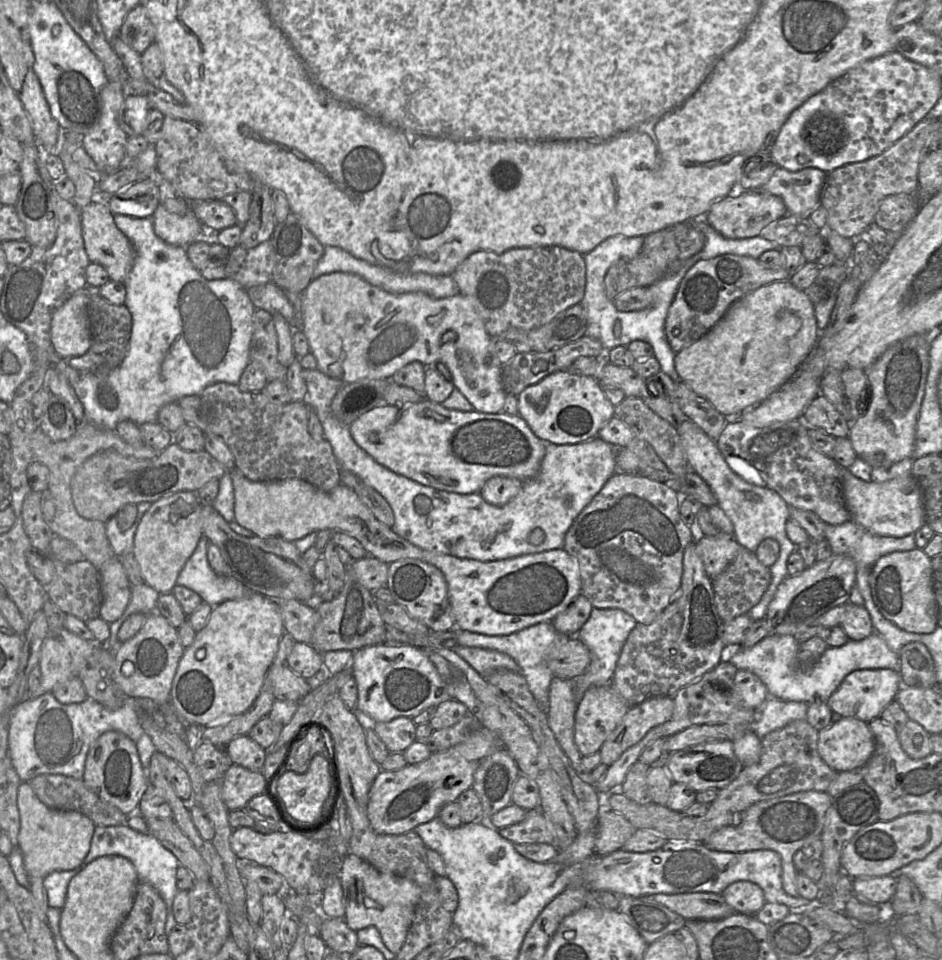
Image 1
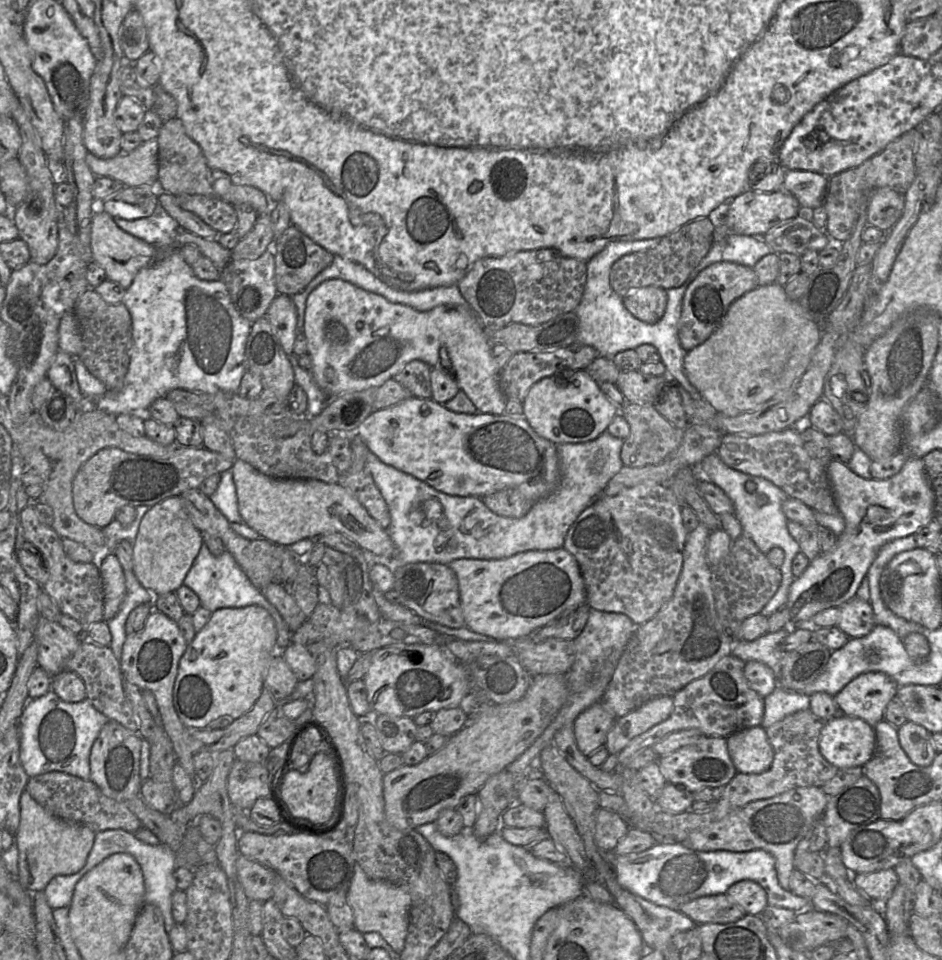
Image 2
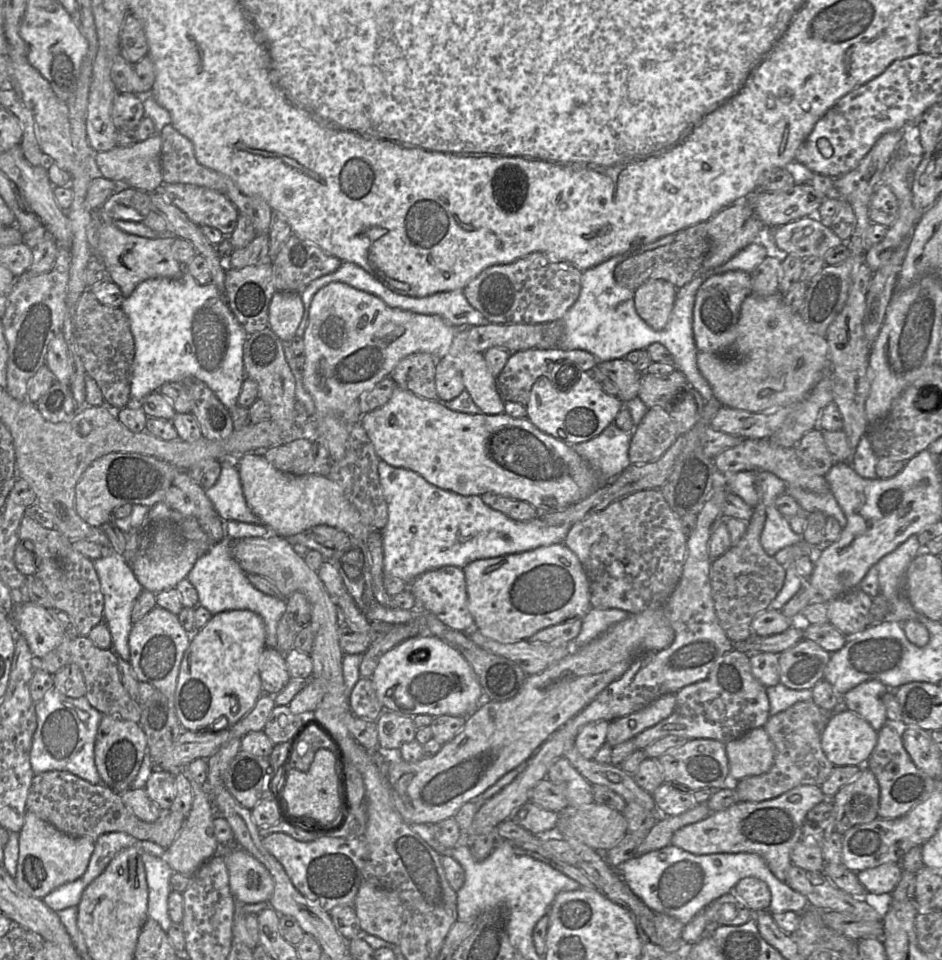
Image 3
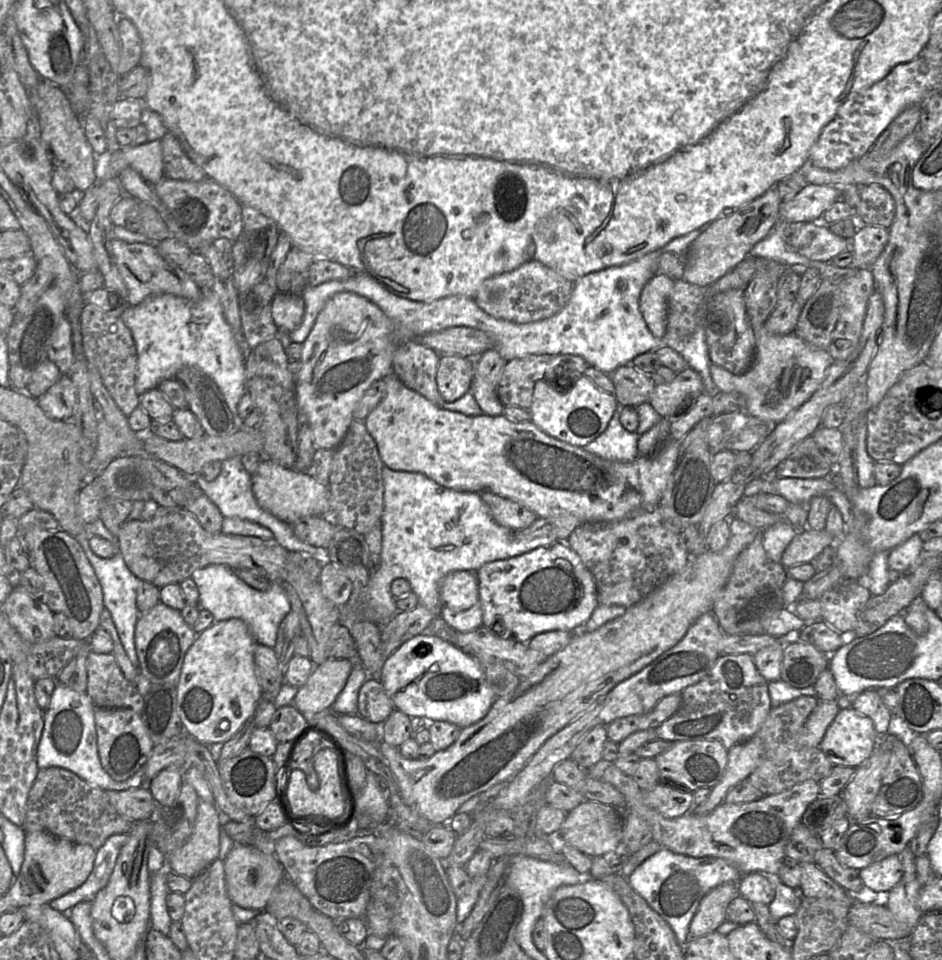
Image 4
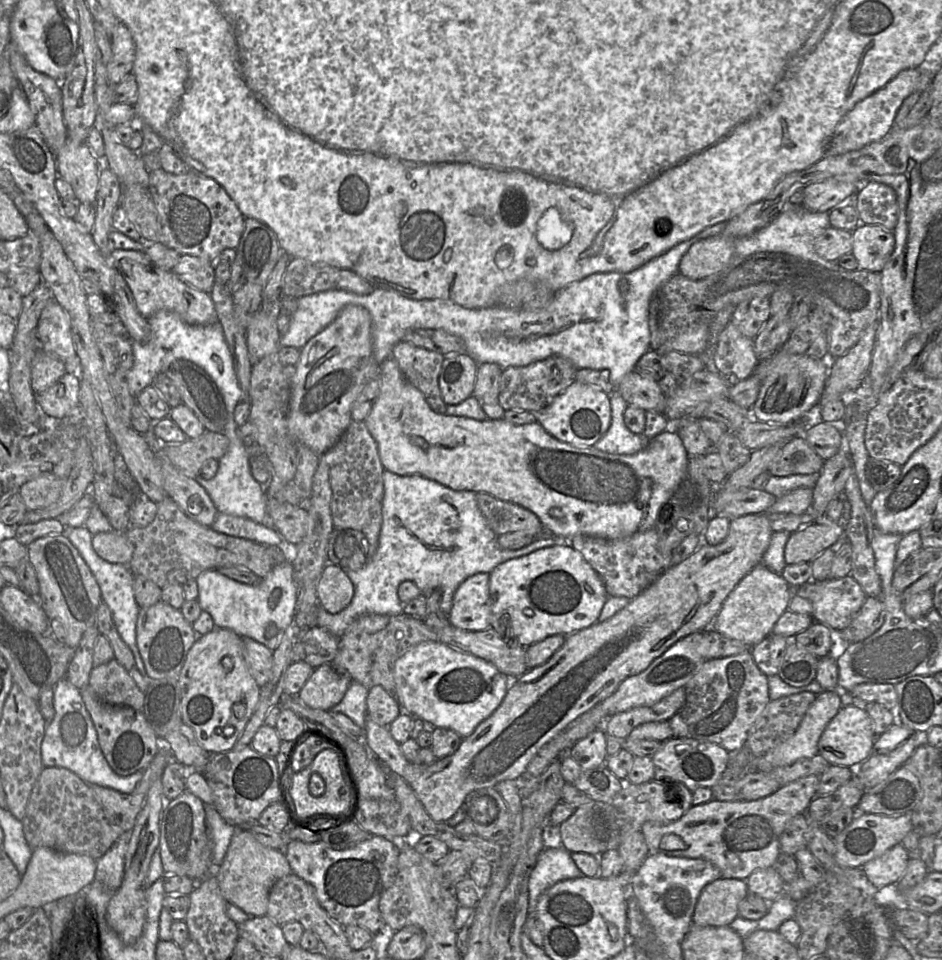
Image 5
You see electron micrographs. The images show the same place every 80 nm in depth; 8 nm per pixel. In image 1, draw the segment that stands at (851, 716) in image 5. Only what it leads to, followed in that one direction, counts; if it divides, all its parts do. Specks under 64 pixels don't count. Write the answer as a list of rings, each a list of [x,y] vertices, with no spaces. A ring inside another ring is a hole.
[[[842,718],[818,733],[818,754],[837,773],[865,766],[874,750],[869,724],[857,718]]]

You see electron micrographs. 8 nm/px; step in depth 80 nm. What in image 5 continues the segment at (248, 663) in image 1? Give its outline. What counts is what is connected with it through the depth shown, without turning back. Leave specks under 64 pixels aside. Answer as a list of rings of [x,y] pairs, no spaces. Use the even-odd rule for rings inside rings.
[[[225,628],[198,636],[190,648],[178,676],[182,722],[193,730],[195,738],[210,754],[232,750],[253,715],[260,697],[260,688],[246,665],[243,637]]]

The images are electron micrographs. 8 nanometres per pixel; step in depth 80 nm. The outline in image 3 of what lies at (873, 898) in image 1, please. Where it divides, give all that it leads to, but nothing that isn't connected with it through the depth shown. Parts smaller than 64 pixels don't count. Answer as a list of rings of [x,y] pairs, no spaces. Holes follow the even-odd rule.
[[[889,862],[856,874],[867,892],[875,895],[891,894],[901,879],[902,868],[899,863]]]

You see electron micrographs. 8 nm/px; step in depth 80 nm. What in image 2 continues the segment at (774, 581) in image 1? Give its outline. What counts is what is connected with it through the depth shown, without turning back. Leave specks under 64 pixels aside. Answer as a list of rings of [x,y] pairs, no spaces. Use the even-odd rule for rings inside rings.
[[[717,452],[703,458],[697,465],[697,470],[699,477],[709,479],[714,485],[721,488],[732,501],[733,514],[742,526],[742,535],[749,537],[764,554],[775,547],[781,548],[784,552],[784,560],[779,567],[782,576],[780,586],[760,612],[760,614],[768,617],[786,604],[789,587],[795,579],[792,573],[792,560],[800,553],[799,542],[790,535],[787,529],[788,519],[782,511],[782,503],[788,496],[765,478],[730,468],[720,459]]]

